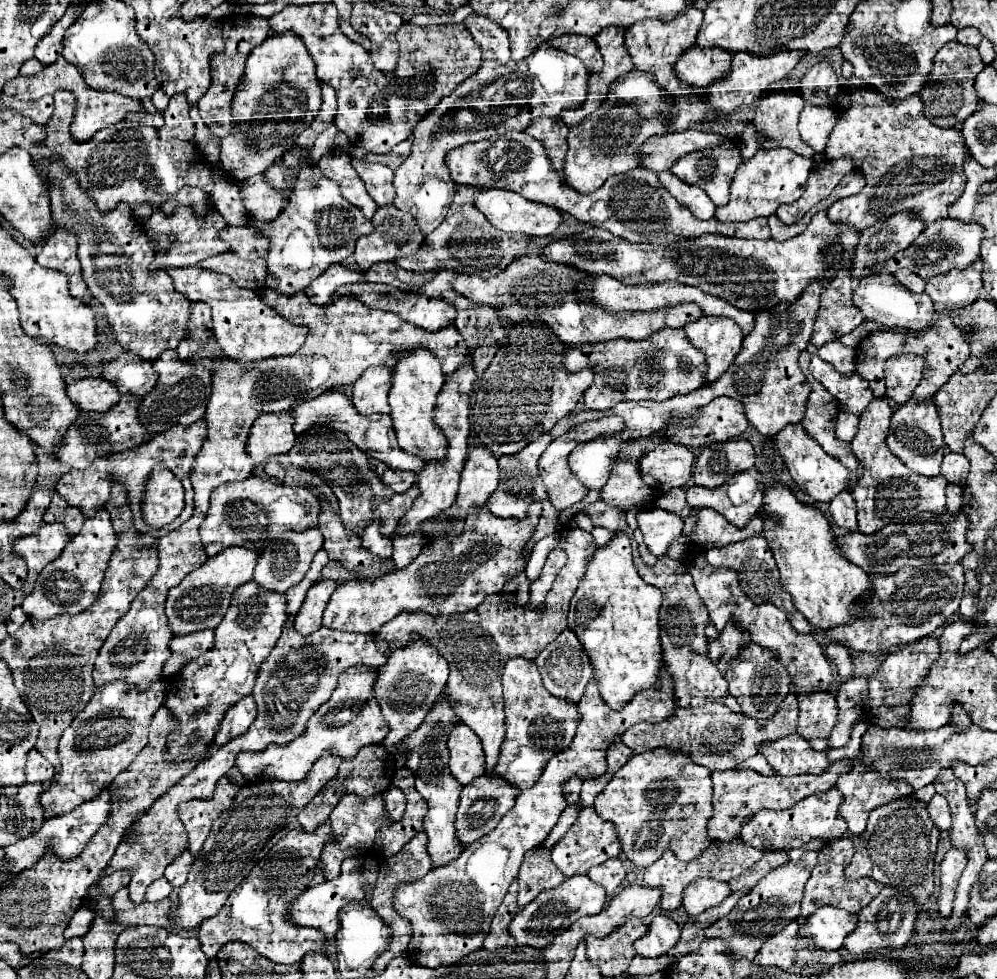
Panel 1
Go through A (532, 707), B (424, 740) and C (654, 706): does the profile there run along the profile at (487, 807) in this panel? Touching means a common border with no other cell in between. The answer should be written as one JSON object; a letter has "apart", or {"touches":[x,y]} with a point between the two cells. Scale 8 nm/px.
{"A":{"touches":[507,781]},"B":{"touches":[455,819]},"C":{"touches":[497,824]}}

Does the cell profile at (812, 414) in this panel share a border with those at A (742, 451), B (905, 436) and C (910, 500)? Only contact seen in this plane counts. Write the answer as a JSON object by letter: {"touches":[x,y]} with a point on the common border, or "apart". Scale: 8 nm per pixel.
{"A":"apart","B":"apart","C":{"touches":[854,454]}}

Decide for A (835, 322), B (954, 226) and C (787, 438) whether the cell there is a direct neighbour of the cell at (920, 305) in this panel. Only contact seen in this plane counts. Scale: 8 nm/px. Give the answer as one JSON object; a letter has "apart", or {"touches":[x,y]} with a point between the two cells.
{"A":{"touches":[857,306]},"B":{"touches":[885,272]},"C":"apart"}

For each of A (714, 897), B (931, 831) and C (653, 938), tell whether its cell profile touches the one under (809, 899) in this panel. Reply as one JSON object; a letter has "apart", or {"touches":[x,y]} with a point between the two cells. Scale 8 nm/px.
{"A":"apart","B":{"touches":[865,876]},"C":"apart"}

